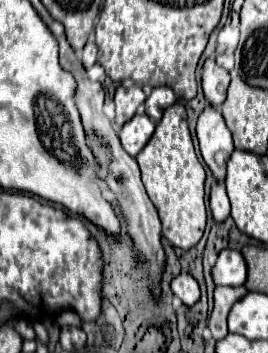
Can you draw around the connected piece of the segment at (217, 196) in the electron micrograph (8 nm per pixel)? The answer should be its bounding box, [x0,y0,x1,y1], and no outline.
[210,181,230,223]

